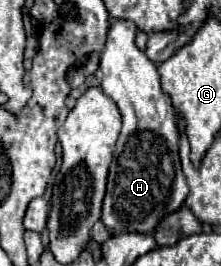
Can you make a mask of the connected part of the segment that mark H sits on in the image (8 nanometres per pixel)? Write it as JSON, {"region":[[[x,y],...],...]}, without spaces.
{"region":[[[115,20],[107,30],[107,44],[101,54],[103,92],[119,106],[123,128],[109,168],[107,194],[103,200],[103,224],[111,234],[131,230],[151,234],[163,214],[183,206],[187,196],[185,176],[179,162],[175,108],[161,90],[157,66],[135,44],[137,26],[131,20]]]}

